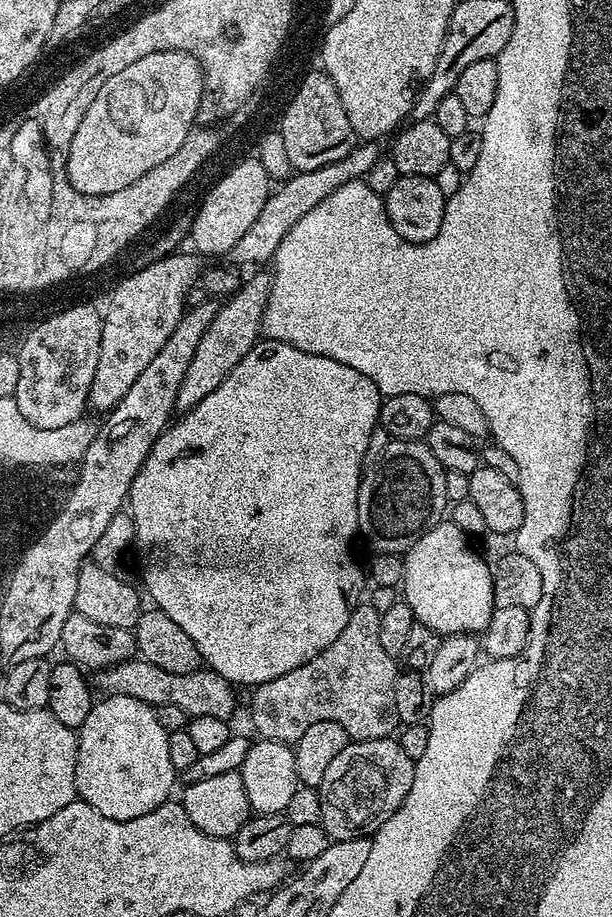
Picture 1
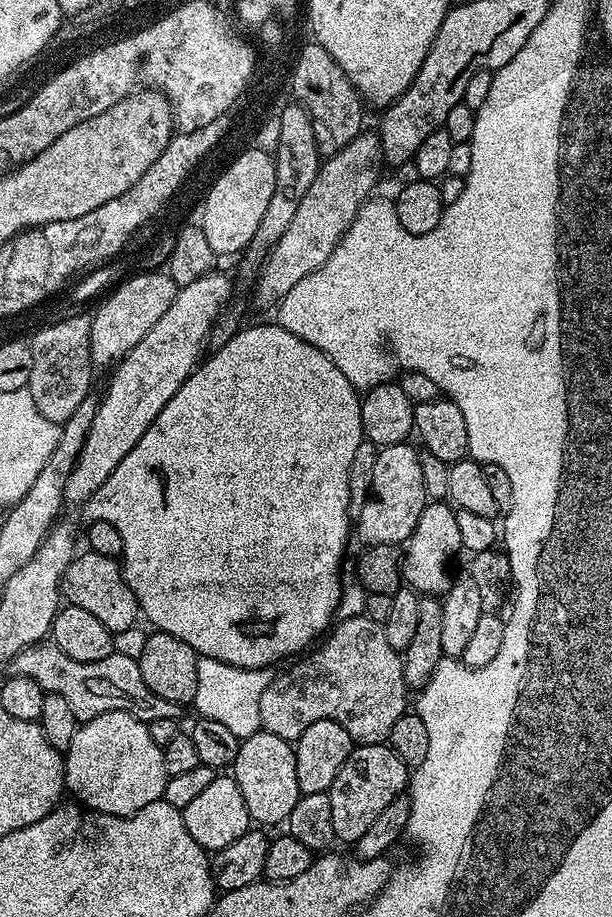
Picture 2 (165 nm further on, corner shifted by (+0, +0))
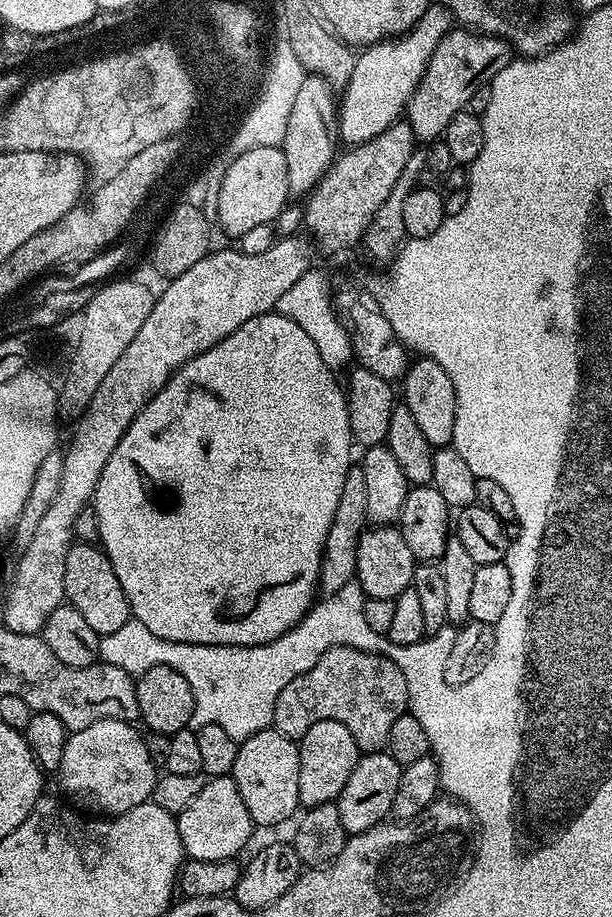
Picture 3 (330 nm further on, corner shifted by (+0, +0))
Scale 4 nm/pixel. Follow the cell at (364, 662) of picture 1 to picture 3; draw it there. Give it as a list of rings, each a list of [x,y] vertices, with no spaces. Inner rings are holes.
[[[332,646],[310,670],[298,674],[298,678],[278,694],[272,724],[282,735],[299,741],[314,722],[342,722],[342,726],[354,734],[361,753],[367,754],[379,752],[387,745],[394,721],[407,712],[406,678],[402,678],[402,670],[398,670],[395,662],[377,652]]]

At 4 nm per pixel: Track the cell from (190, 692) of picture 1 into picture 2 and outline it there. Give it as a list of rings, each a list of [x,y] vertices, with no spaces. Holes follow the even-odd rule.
[[[51,642],[31,644],[22,650],[10,662],[10,668],[17,676],[32,678],[46,694],[58,694],[58,698],[68,703],[70,710],[74,710],[77,722],[93,720],[98,714],[107,712],[125,712],[142,721],[154,718],[170,718],[174,721],[181,719],[181,705],[166,702],[166,698],[158,698],[142,682],[140,661],[134,656],[123,656],[113,651],[112,655],[102,658],[98,662],[74,662],[74,658],[66,658],[62,650]]]

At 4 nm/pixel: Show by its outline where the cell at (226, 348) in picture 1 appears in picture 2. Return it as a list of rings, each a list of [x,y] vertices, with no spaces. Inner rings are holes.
[[[368,130],[361,131],[346,147],[321,163],[319,174],[314,178],[310,190],[306,190],[306,198],[302,198],[294,219],[290,226],[286,226],[286,234],[278,238],[267,260],[255,273],[258,303],[279,305],[282,297],[290,294],[290,290],[294,290],[294,286],[298,286],[306,274],[318,270],[318,266],[326,262],[345,230],[354,222],[364,201],[373,195],[372,187],[376,184],[376,171],[379,168],[382,168],[380,137],[375,131]]]

